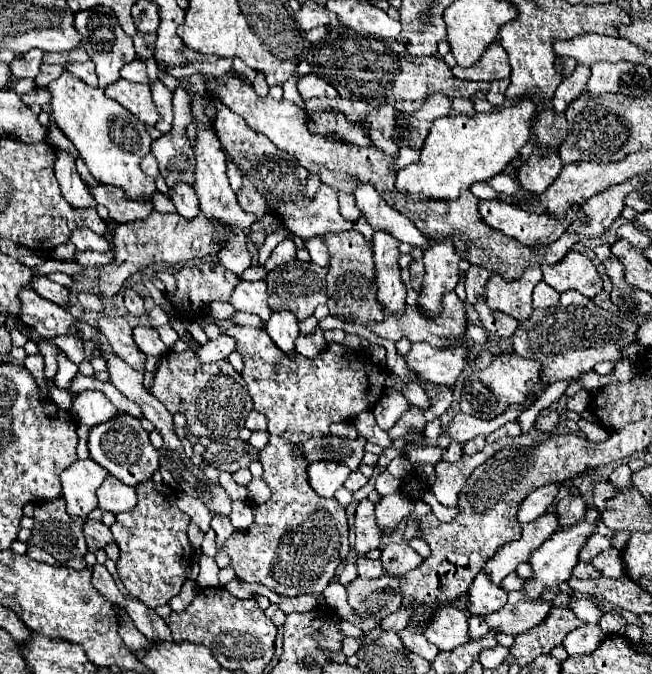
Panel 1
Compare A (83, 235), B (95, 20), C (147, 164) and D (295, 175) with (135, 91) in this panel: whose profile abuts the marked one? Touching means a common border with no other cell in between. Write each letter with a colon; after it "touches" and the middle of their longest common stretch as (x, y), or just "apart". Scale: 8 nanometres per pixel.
A: apart
B: touches (112, 82)
C: apart
D: apart

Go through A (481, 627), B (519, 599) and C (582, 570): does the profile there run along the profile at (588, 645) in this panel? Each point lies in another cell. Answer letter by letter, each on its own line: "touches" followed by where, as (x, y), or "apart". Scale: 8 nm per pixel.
A: apart
B: apart
C: apart

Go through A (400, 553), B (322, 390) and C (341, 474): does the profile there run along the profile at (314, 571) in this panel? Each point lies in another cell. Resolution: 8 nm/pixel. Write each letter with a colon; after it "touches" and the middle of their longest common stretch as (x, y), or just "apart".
A: apart
B: touches (284, 438)
C: touches (312, 488)

